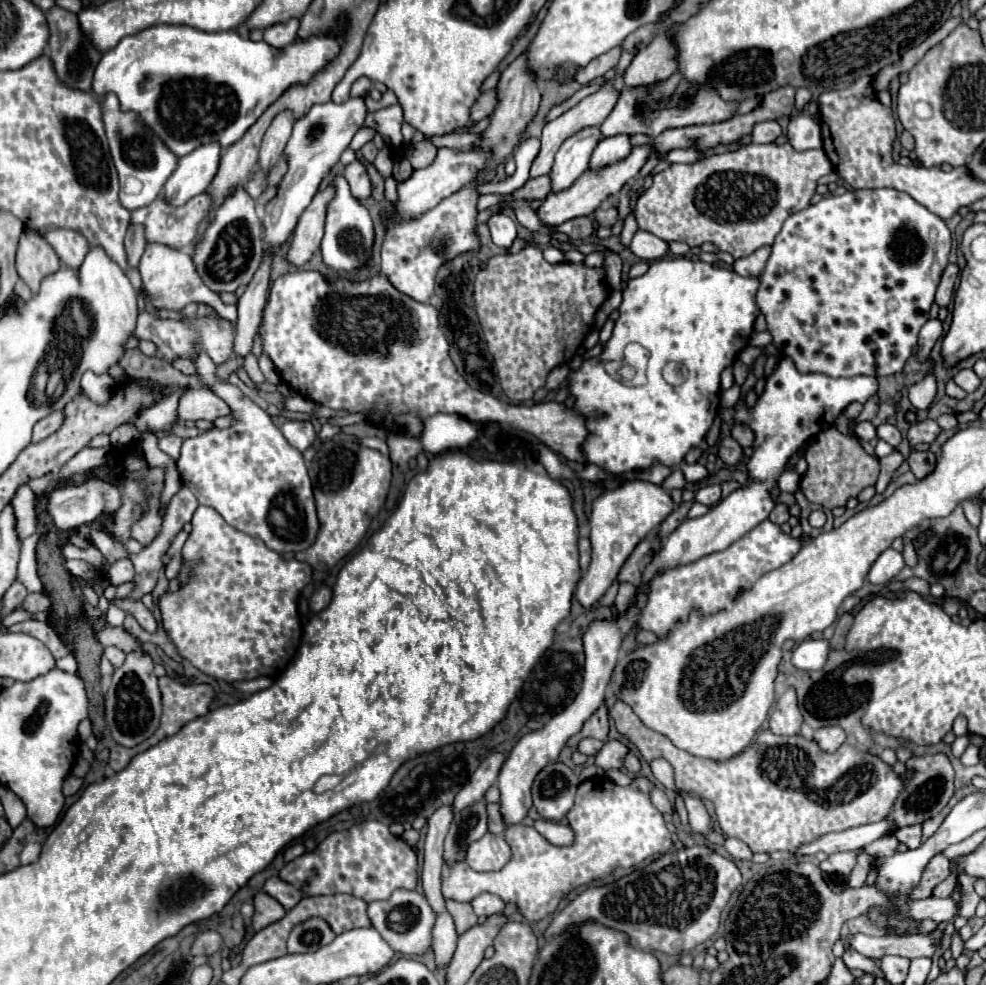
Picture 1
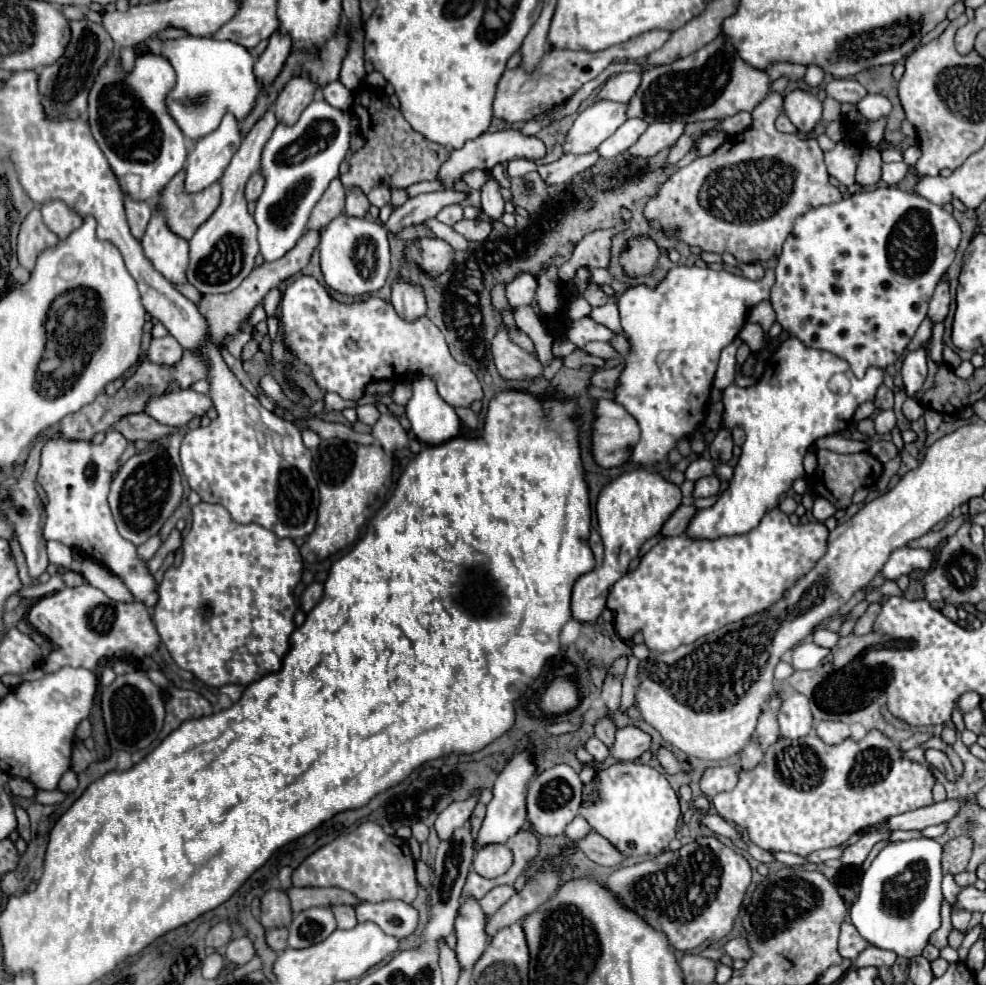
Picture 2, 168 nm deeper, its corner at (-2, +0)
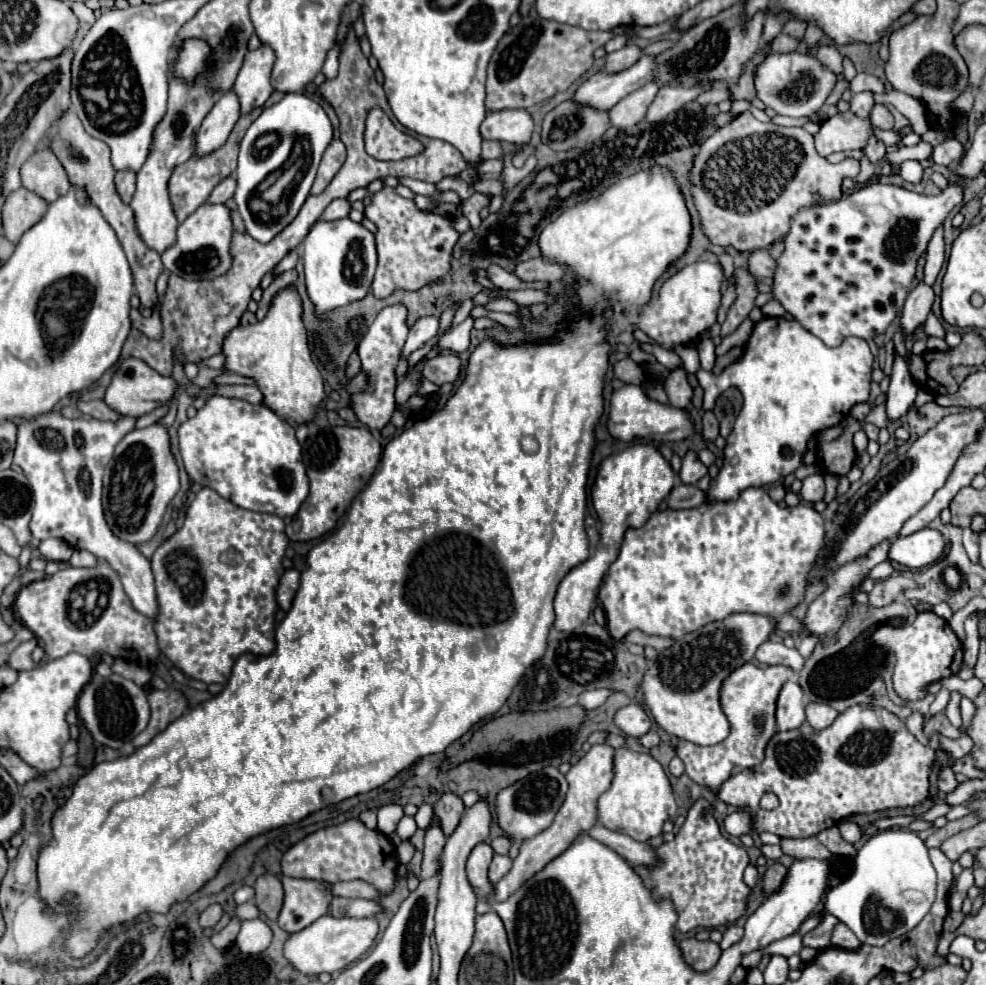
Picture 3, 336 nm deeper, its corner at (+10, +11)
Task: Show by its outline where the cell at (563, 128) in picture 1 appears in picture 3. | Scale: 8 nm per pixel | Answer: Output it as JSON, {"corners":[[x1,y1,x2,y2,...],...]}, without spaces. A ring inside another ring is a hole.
{"corners":[[626,44,622,50,606,56,604,72,622,72,622,70,634,66,638,62,638,58,640,58,640,48,634,44]]}

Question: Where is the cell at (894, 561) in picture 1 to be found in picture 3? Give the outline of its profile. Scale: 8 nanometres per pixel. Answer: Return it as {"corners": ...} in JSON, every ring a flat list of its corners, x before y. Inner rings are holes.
{"corners":[[922,528,910,536,898,536,896,540,892,540,888,560,918,570,936,562,942,556,944,544,946,542,938,530]]}

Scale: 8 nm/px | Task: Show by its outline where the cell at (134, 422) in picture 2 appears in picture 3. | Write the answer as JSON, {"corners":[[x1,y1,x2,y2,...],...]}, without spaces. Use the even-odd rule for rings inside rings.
{"corners":[[92,400,92,402,78,402,78,410,82,414,88,414,96,420,118,420,122,418,122,414,118,414,116,410,112,410,106,402,102,400]]}

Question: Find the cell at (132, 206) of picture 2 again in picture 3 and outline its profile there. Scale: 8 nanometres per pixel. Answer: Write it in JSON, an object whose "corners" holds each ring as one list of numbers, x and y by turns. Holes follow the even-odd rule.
{"corners":[[116,172,116,192,124,204,130,204,136,188,136,174,134,172]]}

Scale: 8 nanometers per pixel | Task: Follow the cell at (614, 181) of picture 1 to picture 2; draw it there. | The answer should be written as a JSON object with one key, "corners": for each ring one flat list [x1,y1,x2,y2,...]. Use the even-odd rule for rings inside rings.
{"corners":[[656,121,652,123,642,135,640,139,630,147,630,155,638,155,638,157,650,157,656,155,660,149,670,147,676,143,676,139,684,133,684,123,680,121]]}

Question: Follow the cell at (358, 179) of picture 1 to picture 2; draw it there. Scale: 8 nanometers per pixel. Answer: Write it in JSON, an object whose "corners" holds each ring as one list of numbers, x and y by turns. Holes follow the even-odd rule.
{"corners":[[350,191,346,195,344,215,348,215,348,217,366,217,368,207,370,207,370,203,368,203,366,195,362,195,362,191]]}

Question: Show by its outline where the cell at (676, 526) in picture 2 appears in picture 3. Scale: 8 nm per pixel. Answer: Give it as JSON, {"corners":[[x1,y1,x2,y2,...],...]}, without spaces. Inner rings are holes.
{"corners":[[680,484,680,486,672,488,672,492,668,496,668,508,670,510,696,508,704,502,706,502,706,492,698,490,696,486,688,486,688,484]]}

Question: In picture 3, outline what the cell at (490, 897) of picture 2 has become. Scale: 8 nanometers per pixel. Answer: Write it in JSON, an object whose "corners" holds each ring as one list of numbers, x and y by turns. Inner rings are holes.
{"corners":[[494,854,494,860,490,864,490,870,488,870,488,878,492,884,496,884,512,866,512,860,508,856,500,856,500,854]]}

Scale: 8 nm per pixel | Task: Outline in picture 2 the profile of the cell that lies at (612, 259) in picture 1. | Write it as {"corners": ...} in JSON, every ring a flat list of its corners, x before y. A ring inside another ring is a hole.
{"corners":[[594,231,586,235,574,249,570,261,558,269,560,281,566,285,572,281,580,267,606,267,610,261,610,239,616,231]]}

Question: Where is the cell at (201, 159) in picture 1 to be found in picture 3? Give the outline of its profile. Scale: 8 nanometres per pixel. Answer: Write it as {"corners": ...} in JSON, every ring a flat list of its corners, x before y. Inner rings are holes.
{"corners":[[230,90,222,94,222,98,212,106,206,114,194,144,194,158,204,158,218,150,230,136,234,124,240,118,240,104,236,94]]}

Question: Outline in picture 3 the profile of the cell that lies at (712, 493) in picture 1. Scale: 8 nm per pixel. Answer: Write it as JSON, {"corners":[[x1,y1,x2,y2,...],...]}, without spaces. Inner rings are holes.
{"corners":[[688,452,682,458,682,468,680,468,680,480,684,484,696,484,702,476,706,476,708,468,698,460,696,452]]}

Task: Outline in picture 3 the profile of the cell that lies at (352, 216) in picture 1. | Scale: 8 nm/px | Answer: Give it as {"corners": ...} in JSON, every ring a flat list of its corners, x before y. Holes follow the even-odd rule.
{"corners":[[350,218,326,222,318,220,304,238,304,274,308,296,314,302,320,316,336,306,346,306,354,300,362,300,372,286,376,270,376,244,374,234,360,222]]}

